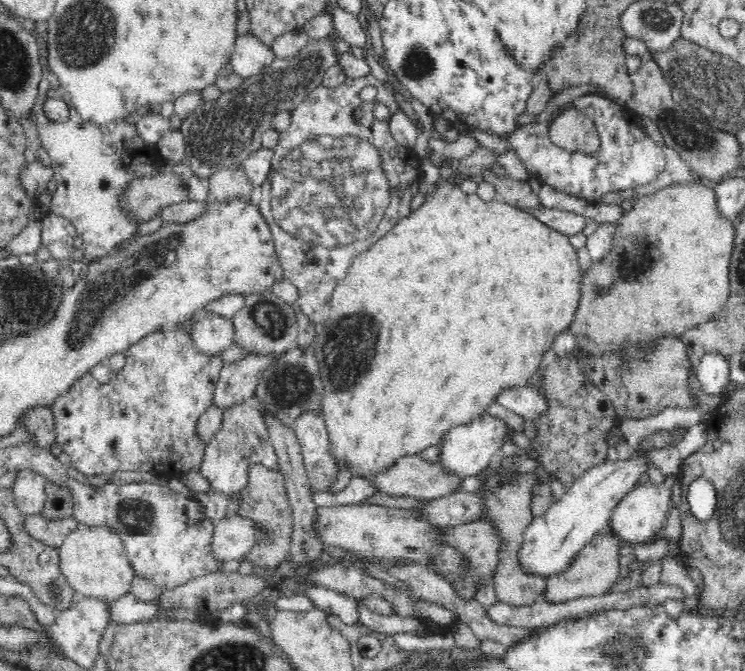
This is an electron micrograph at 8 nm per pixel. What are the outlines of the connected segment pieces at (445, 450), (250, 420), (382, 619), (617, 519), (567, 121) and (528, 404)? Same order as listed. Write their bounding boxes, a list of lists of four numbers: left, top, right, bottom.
[[435,414,509,478],[197,401,280,495],[354,598,424,635],[609,475,678,545],[548,108,601,156],[494,385,546,420]]

